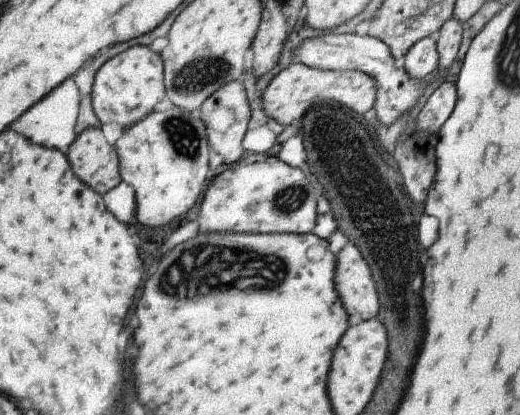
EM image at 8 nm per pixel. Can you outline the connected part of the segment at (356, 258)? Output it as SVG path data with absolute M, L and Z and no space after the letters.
M352 243L342 245L342 249L335 256L337 257L337 274L334 275L334 284L348 316L356 321L374 319L380 310L380 301L369 264L364 262L362 253Z

